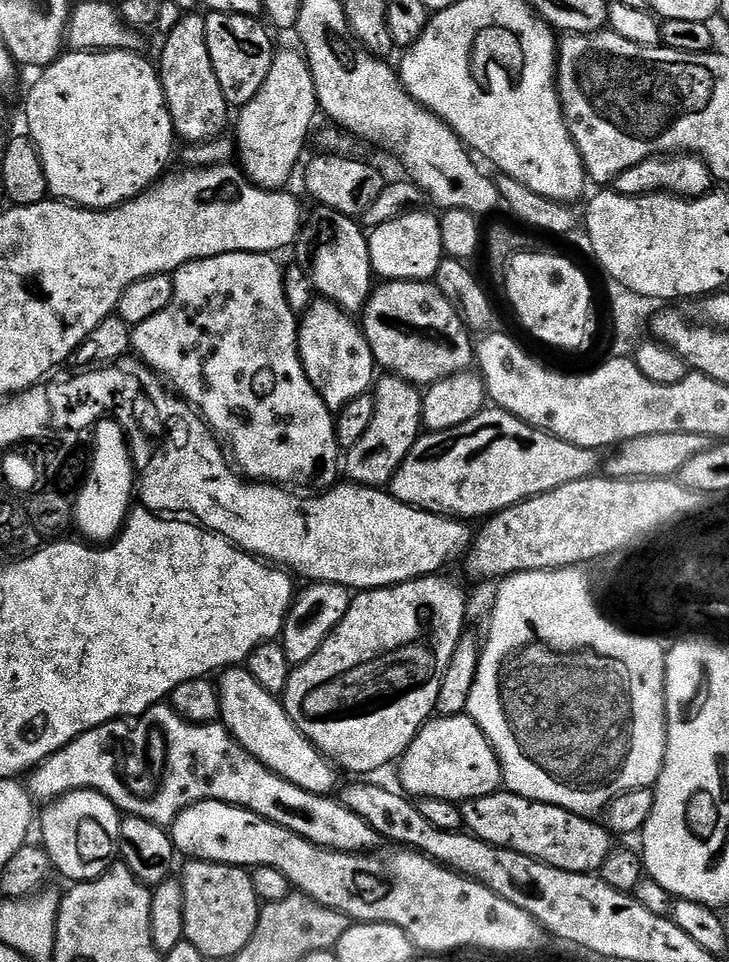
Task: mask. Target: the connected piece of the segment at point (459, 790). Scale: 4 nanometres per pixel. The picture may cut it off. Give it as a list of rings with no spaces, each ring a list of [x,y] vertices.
[[[465,713],[429,719],[404,752],[398,767],[401,789],[416,800],[428,798],[461,804],[486,797],[503,785],[500,760],[492,744]]]

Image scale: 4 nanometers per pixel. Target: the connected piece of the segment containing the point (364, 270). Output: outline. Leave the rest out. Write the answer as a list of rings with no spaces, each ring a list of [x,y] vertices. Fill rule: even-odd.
[[[325,211],[323,215],[324,229],[321,230],[320,241],[312,252],[312,287],[323,299],[338,305],[342,311],[349,314],[363,313],[374,291],[368,236],[353,217],[329,211]]]

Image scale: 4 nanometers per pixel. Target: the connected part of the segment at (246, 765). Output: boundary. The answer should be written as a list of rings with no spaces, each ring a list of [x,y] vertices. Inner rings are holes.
[[[168,702],[156,704],[149,712],[135,717],[134,723],[142,726],[142,730],[150,734],[150,738],[156,738],[152,740],[152,762],[146,764],[148,768],[136,772],[136,784],[130,790],[134,792],[134,796],[140,794],[140,800],[148,800],[148,804],[130,796],[114,778],[110,768],[112,756],[106,754],[108,742],[104,724],[82,733],[65,748],[55,752],[49,760],[44,760],[37,768],[31,769],[26,780],[28,791],[37,801],[44,800],[43,802],[56,801],[68,792],[101,792],[103,796],[114,801],[121,813],[161,826],[171,826],[187,811],[189,805],[203,800],[217,800],[250,810],[320,848],[367,854],[381,847],[382,837],[368,825],[367,820],[358,818],[358,814],[351,812],[339,799],[310,794],[262,766],[258,758],[251,756],[232,737],[232,733],[223,723],[194,724],[184,720]],[[184,774],[192,774],[192,792],[188,792],[186,796],[180,794],[180,788],[184,786]],[[162,788],[166,788],[164,802]],[[176,798],[182,798],[180,806],[176,806]]]

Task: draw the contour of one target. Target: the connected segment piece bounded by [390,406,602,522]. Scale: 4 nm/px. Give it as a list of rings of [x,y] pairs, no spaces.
[[[495,406],[485,407],[470,422],[449,432],[428,432],[421,435],[410,454],[397,469],[390,485],[390,494],[412,508],[433,512],[439,516],[451,516],[464,522],[472,522],[475,516],[491,518],[506,508],[513,508],[531,496],[540,496],[558,486],[566,486],[575,480],[587,480],[601,471],[602,456],[597,449],[579,448],[570,442],[549,436],[547,432],[532,428],[517,416],[511,416]]]

